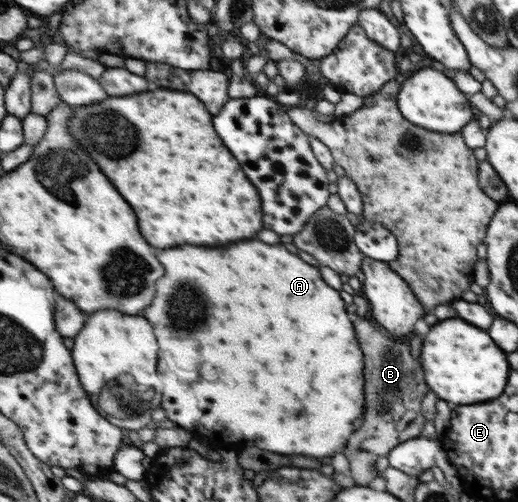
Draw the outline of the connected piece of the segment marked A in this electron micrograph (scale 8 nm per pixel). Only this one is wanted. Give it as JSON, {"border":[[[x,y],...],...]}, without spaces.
{"border":[[[238,241],[238,243],[232,243],[224,249],[206,249],[206,247],[174,247],[170,251],[160,251],[158,253],[158,259],[162,259],[162,267],[166,267],[166,275],[162,275],[162,279],[158,279],[158,295],[154,295],[154,303],[150,303],[150,307],[146,307],[146,317],[150,319],[150,323],[154,323],[154,331],[158,331],[158,343],[162,343],[162,359],[158,361],[158,375],[162,388],[161,391],[161,404],[159,405],[166,418],[171,422],[174,422],[176,426],[184,428],[186,432],[192,431],[194,435],[211,435],[218,433],[221,437],[228,437],[228,444],[234,448],[248,448],[256,447],[262,449],[262,451],[268,451],[269,453],[280,453],[280,455],[302,455],[309,456],[311,458],[320,457],[332,457],[332,453],[336,453],[338,449],[343,449],[345,444],[349,440],[349,436],[353,434],[353,431],[358,429],[361,423],[361,416],[363,413],[364,399],[362,397],[362,353],[356,345],[356,339],[354,339],[354,331],[352,331],[352,323],[344,311],[344,303],[342,299],[338,297],[338,293],[328,287],[326,283],[322,283],[320,275],[318,275],[318,269],[310,267],[308,263],[304,263],[302,259],[298,259],[296,255],[288,253],[284,247],[276,247],[276,245],[266,245],[266,243],[260,243],[260,241]]]}

